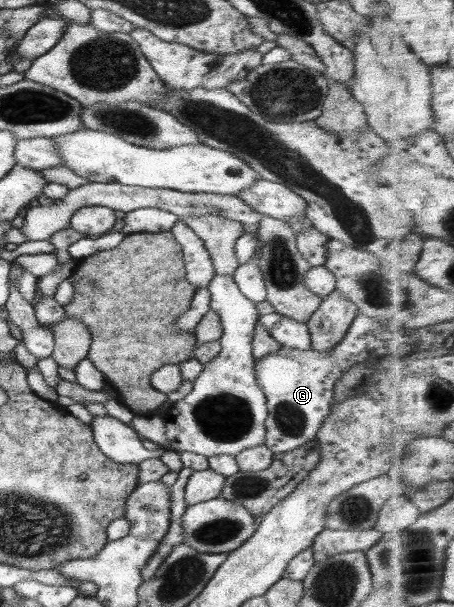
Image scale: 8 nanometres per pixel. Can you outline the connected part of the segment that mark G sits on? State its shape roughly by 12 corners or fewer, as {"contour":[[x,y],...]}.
{"contour":[[358,313],[329,351],[281,346],[255,359],[264,444],[315,441],[355,364],[411,359],[419,329]]}

